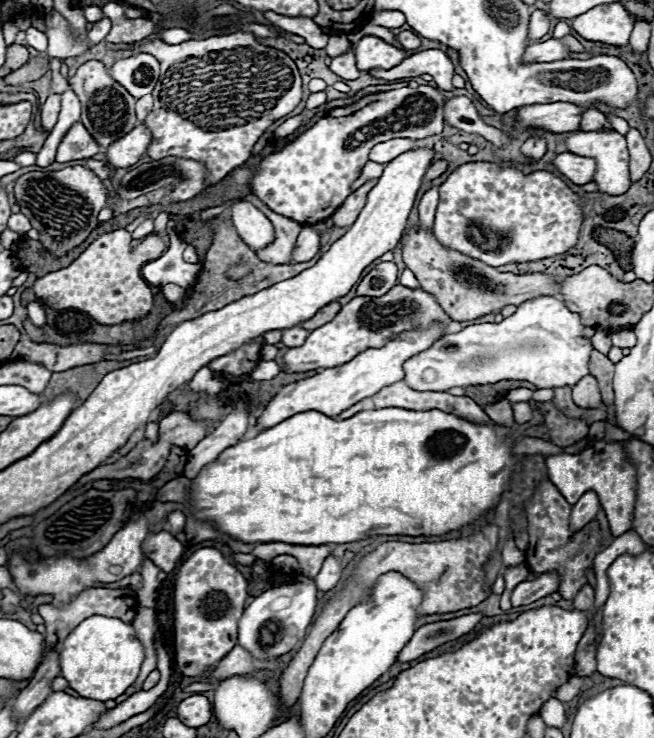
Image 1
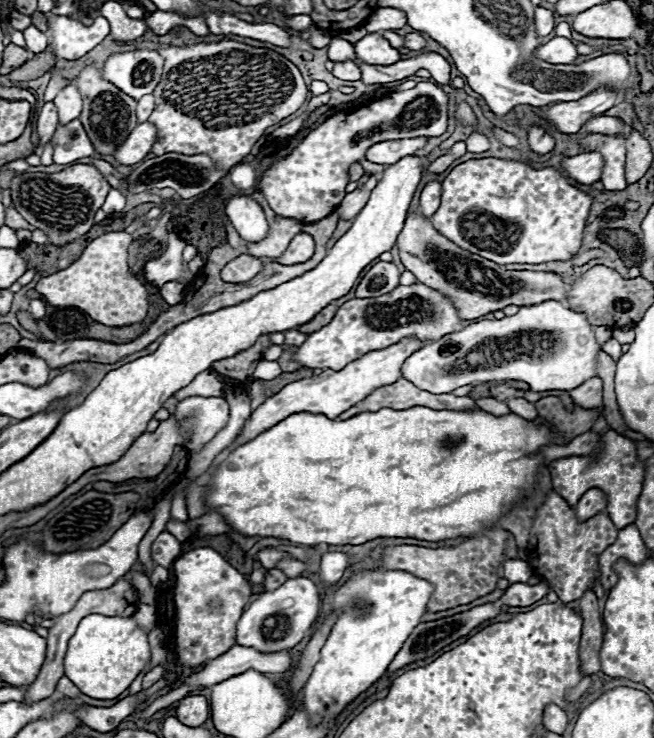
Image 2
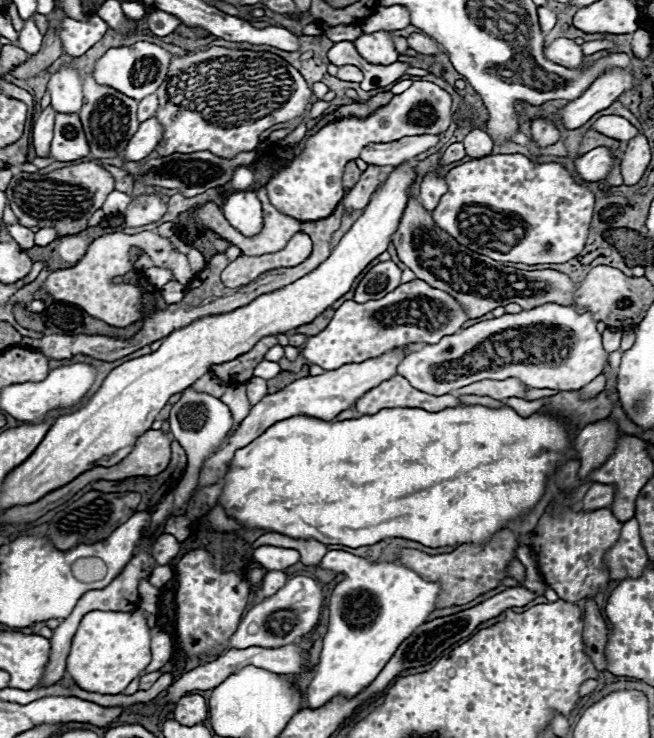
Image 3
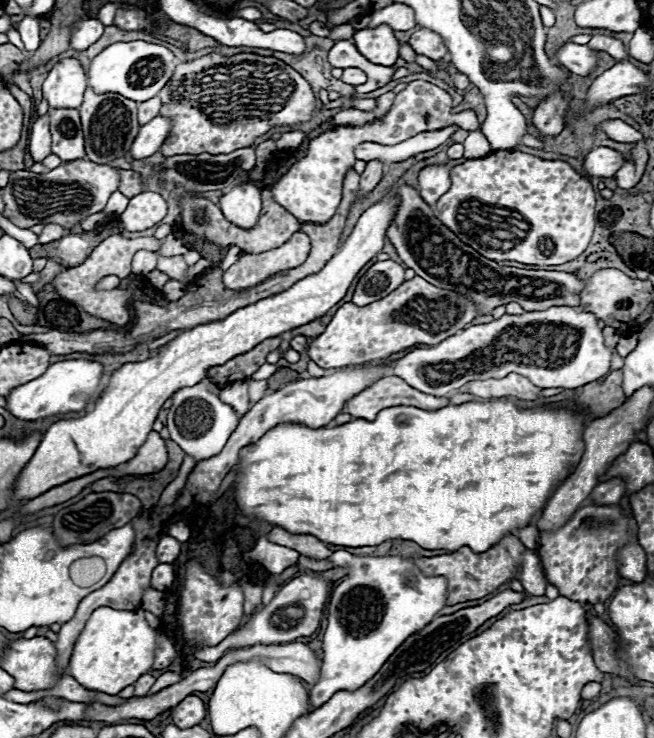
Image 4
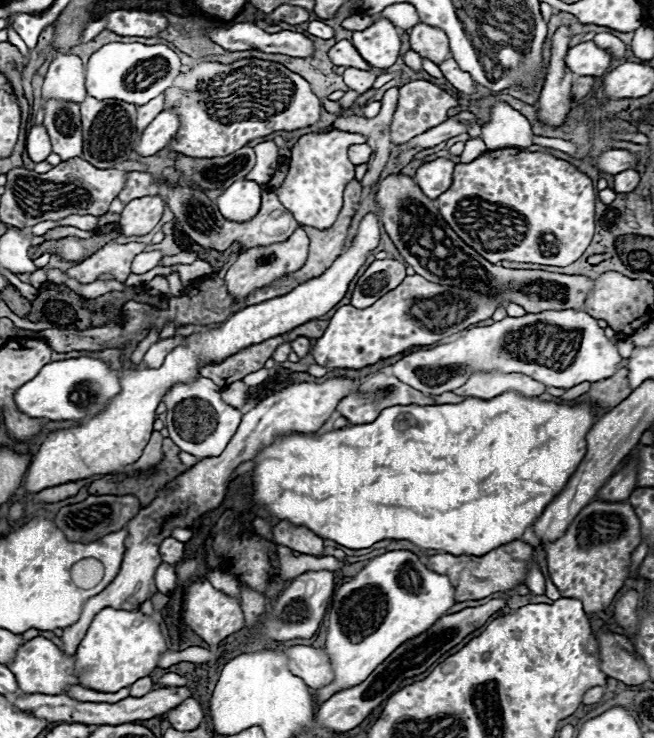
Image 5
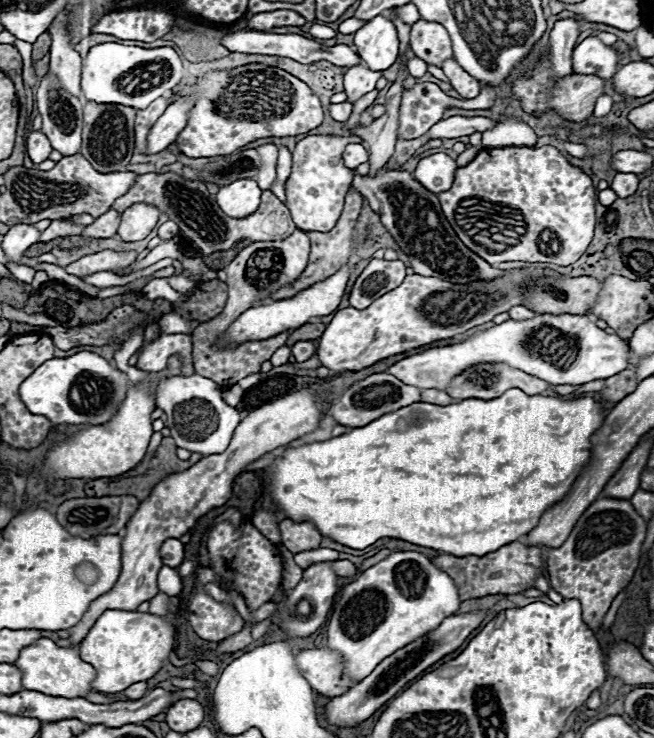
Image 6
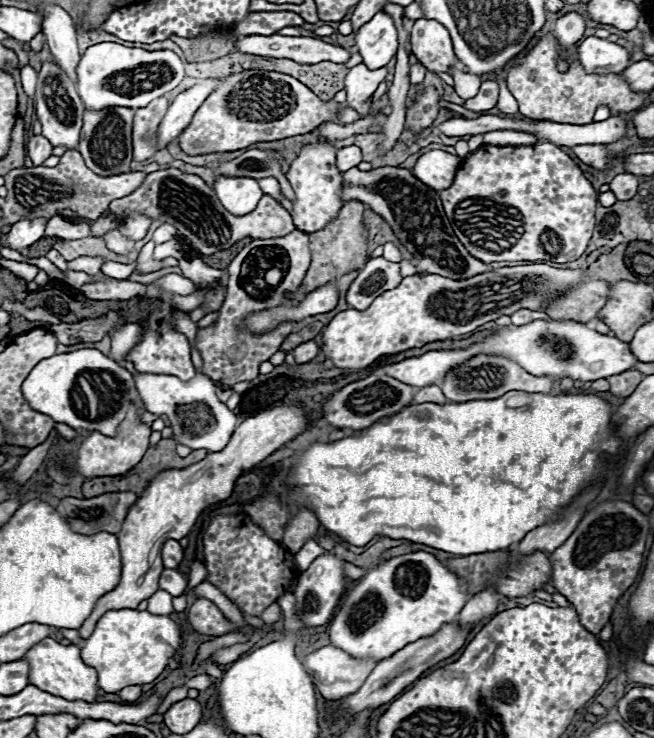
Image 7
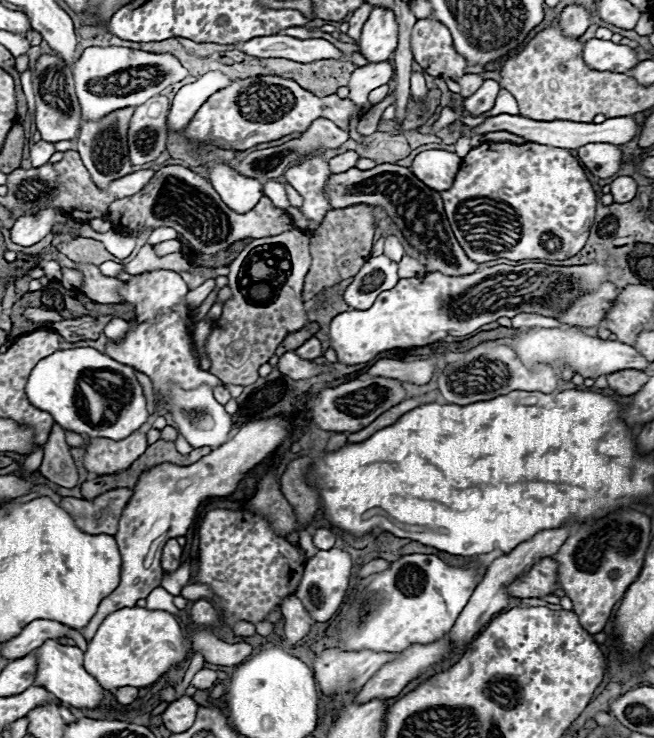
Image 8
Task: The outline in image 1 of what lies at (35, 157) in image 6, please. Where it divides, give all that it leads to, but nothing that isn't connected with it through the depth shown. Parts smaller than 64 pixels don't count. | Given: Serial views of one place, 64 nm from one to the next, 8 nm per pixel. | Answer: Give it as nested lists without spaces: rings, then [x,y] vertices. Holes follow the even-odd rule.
[[[48,96],[48,100],[42,104],[40,108],[40,116],[42,116],[42,130],[50,132],[58,120],[58,112],[60,112],[60,96]]]

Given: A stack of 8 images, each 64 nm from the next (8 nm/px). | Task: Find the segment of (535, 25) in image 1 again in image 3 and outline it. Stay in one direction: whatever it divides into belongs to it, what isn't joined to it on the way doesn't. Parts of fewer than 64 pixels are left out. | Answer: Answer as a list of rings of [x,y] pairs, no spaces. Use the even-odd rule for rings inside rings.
[[[544,6],[538,8],[538,18],[540,18],[540,28],[542,28],[542,32],[550,32],[550,30],[554,28],[554,24],[556,24],[556,14],[554,14],[552,10],[544,8]]]

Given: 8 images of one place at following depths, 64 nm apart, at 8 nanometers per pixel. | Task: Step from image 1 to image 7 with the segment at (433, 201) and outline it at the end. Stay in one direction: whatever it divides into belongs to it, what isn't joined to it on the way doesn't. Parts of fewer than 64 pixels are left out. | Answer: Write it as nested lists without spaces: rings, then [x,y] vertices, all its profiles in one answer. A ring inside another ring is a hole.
[[[430,150],[416,160],[416,166],[412,168],[412,172],[426,186],[434,190],[446,190],[450,188],[458,166],[460,166],[458,156],[448,154],[444,150]]]

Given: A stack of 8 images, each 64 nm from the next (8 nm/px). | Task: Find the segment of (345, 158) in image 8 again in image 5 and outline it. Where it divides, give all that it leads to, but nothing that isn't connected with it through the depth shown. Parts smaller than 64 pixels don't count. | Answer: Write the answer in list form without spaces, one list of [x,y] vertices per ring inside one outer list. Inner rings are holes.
[[[352,144],[352,146],[348,148],[348,158],[350,158],[350,162],[352,162],[354,166],[368,162],[368,160],[370,160],[370,154],[372,154],[372,150],[370,150],[368,144]]]

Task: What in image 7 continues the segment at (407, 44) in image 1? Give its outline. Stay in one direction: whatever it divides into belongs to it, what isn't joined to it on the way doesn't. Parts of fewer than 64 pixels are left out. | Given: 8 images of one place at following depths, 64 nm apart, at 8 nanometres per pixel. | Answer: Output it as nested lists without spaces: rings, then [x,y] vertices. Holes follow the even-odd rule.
[[[420,18],[412,28],[412,54],[430,72],[448,72],[450,68],[462,68],[460,60],[452,50],[448,30],[436,22]]]

